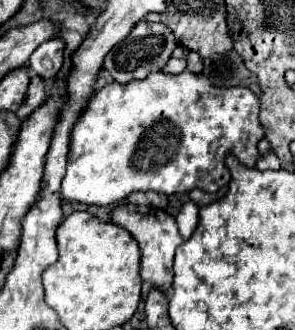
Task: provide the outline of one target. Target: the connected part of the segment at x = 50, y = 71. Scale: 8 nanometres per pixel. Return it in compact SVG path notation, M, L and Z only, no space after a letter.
M50 38L48 42L42 42L32 58L30 58L30 68L42 76L42 78L54 78L64 60L64 40L62 38Z

